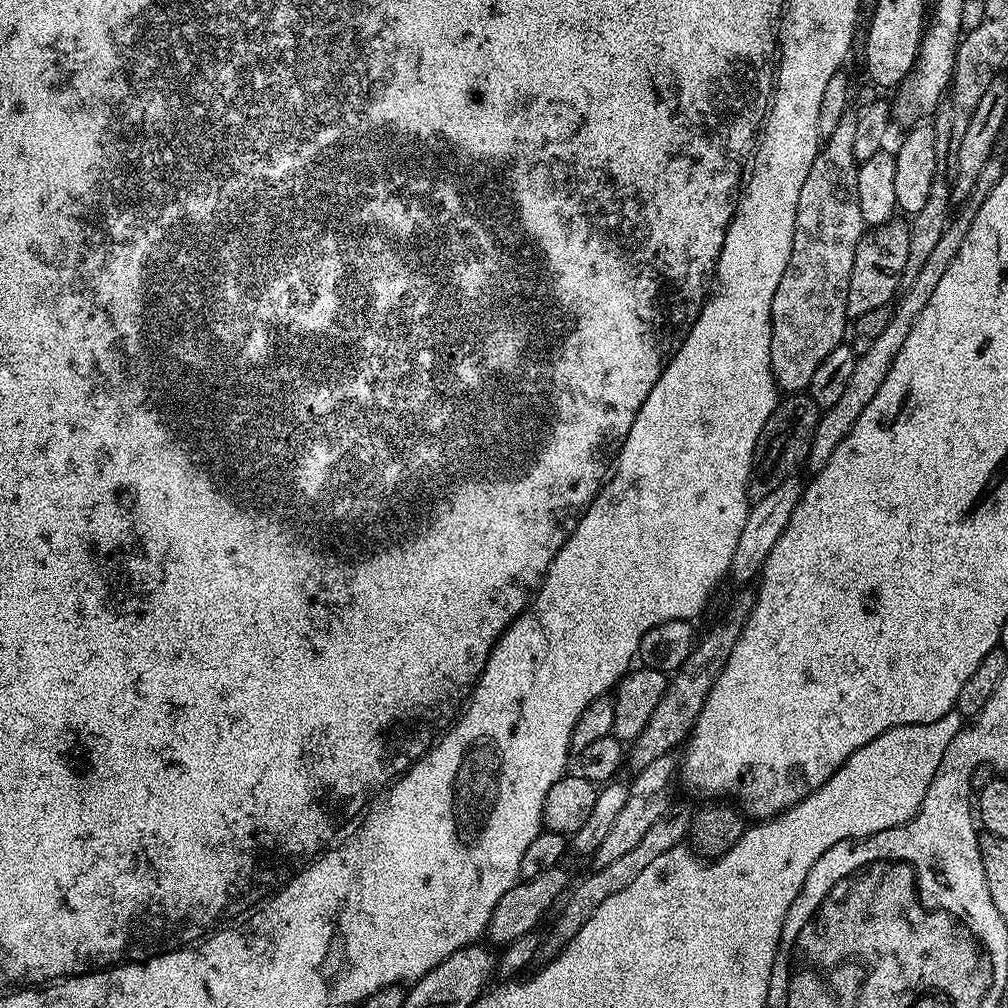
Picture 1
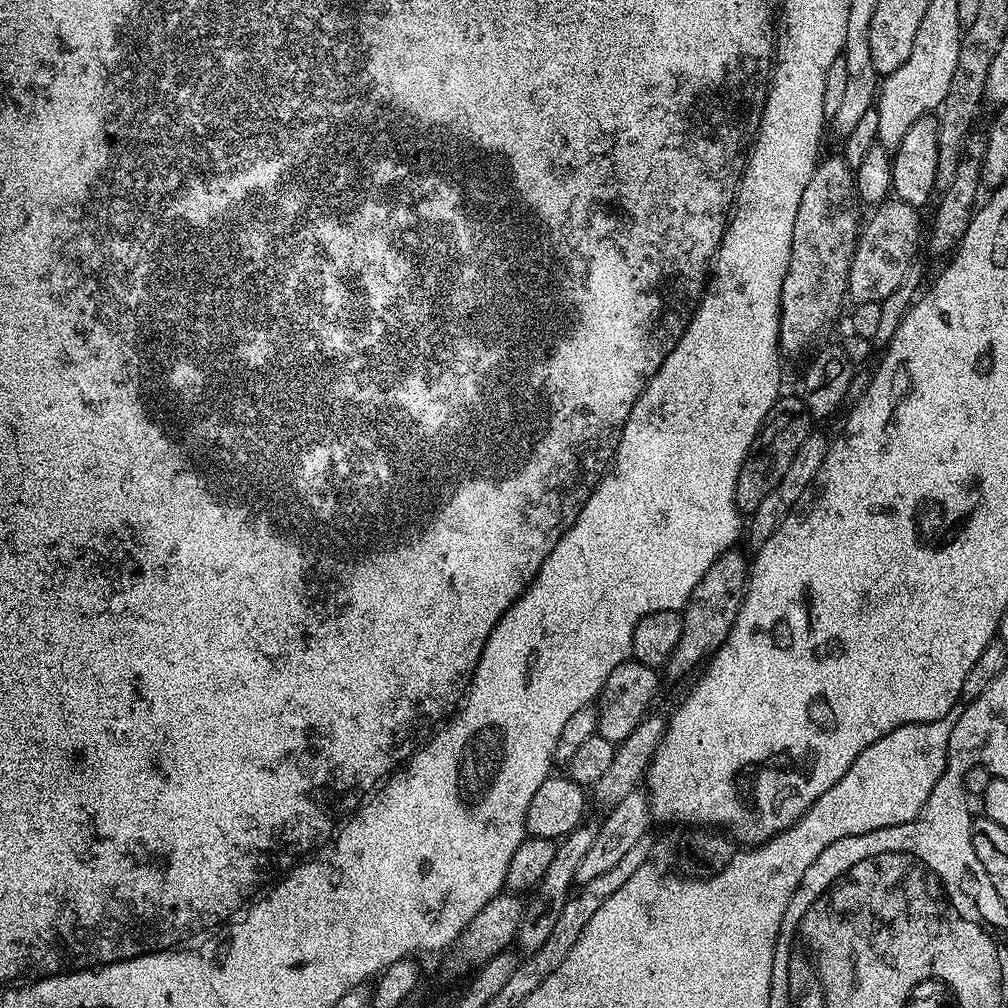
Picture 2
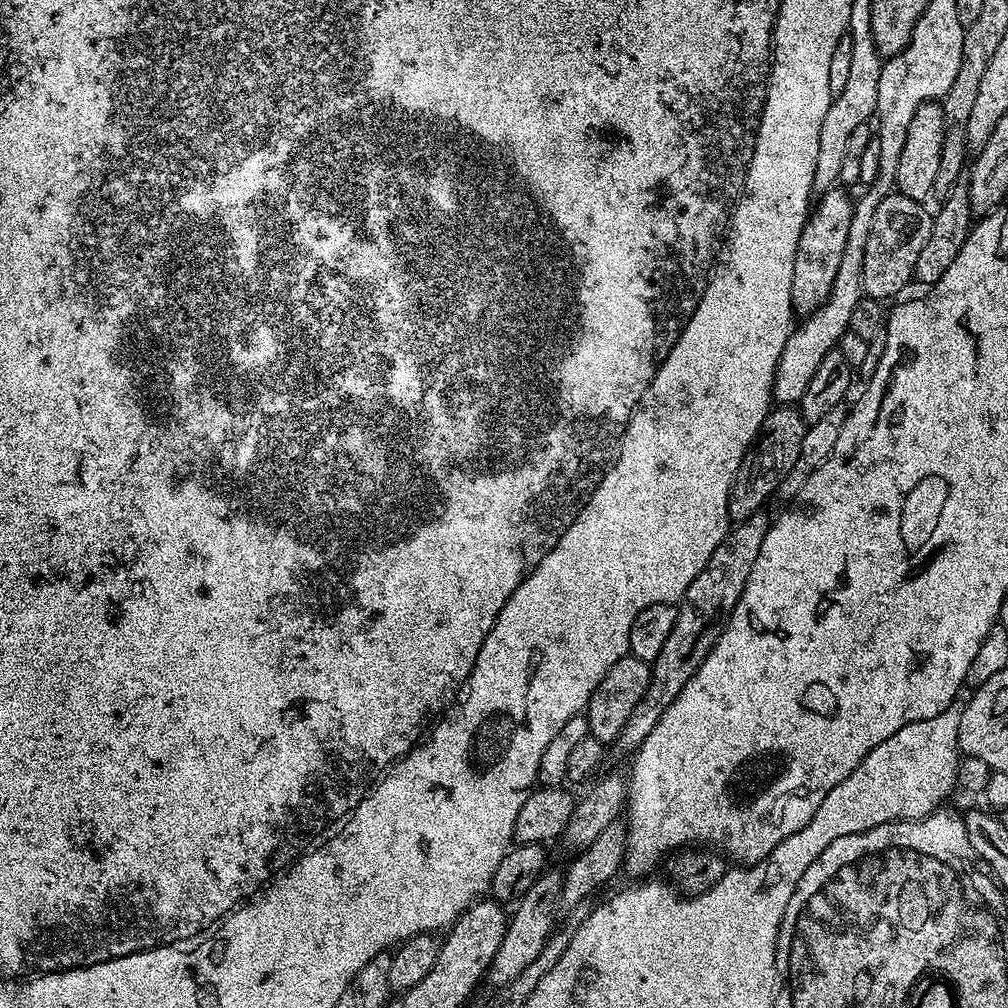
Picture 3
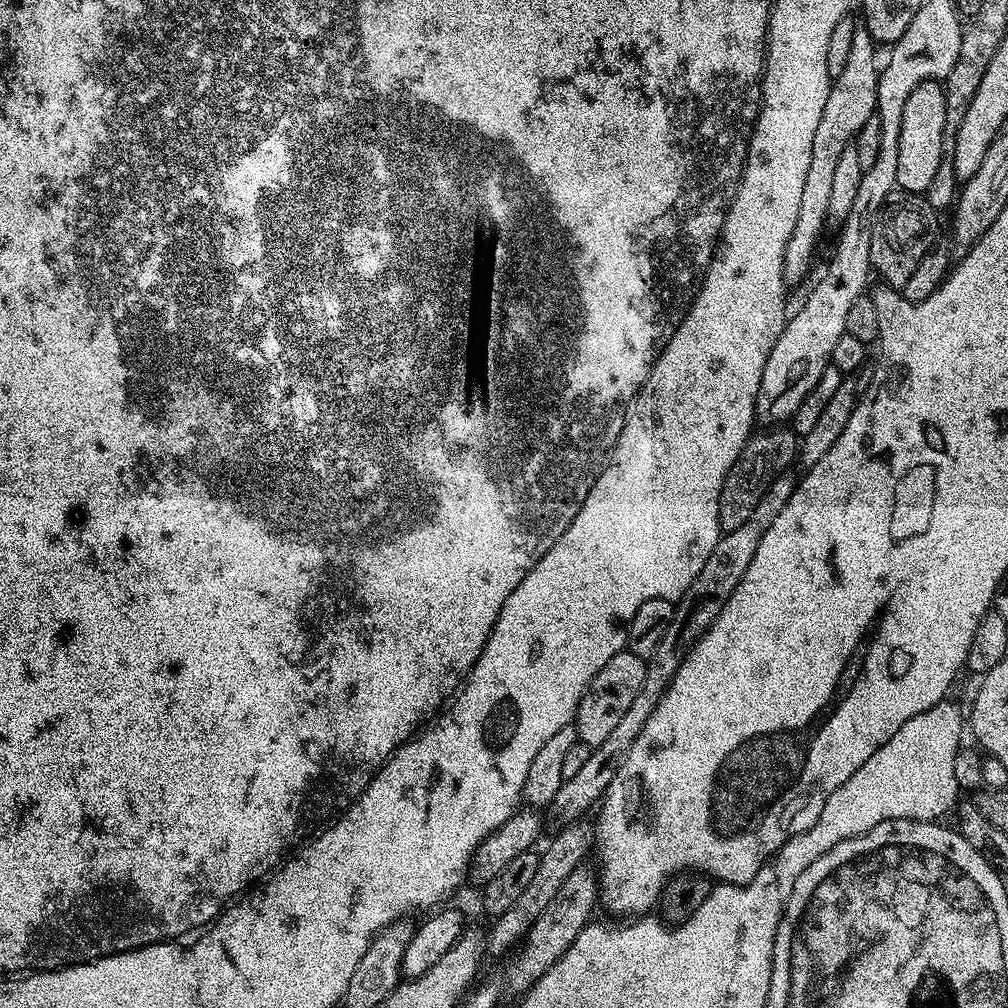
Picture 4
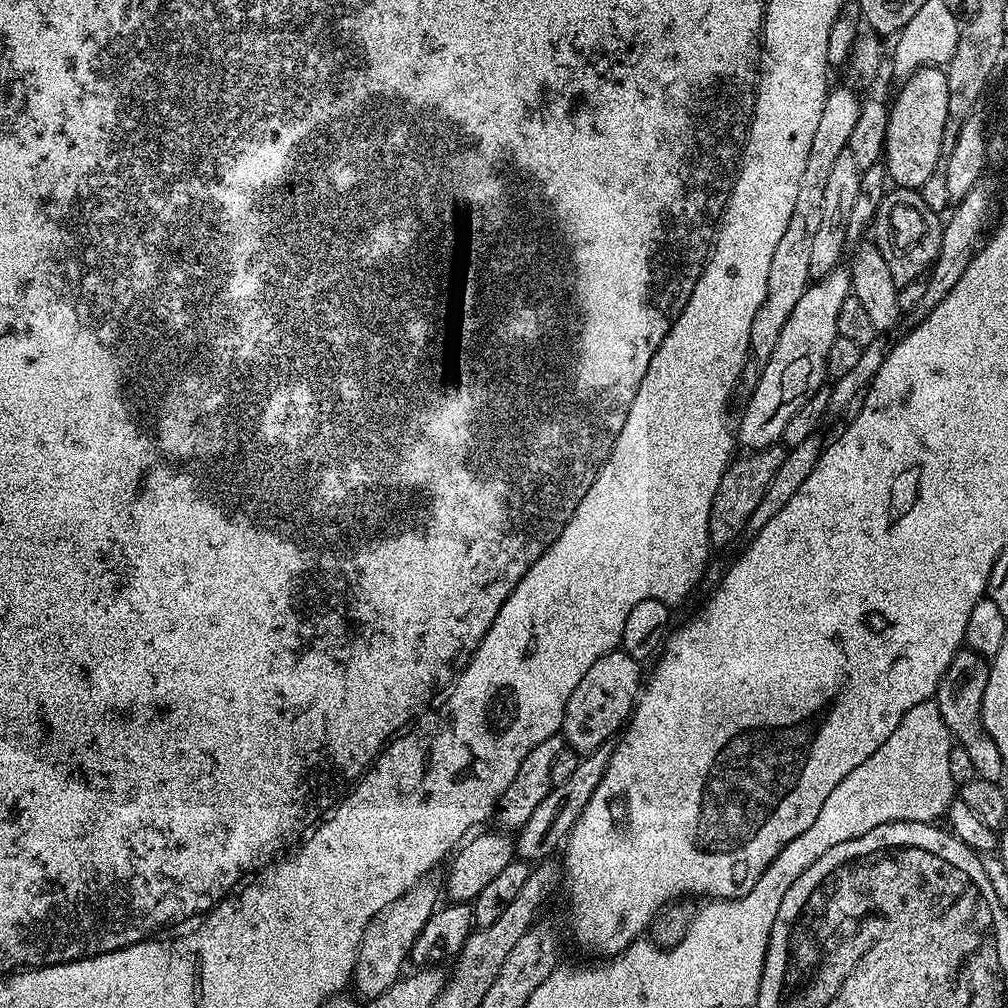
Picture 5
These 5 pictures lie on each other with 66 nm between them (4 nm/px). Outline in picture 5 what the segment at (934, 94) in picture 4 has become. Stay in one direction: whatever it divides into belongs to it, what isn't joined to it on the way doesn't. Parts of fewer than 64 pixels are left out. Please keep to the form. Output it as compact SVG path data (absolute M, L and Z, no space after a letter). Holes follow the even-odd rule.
M940 66L919 68L901 83L904 85L890 100L882 160L888 169L889 181L896 188L919 190L926 178L941 167L942 134L948 117L947 77L947 71Z

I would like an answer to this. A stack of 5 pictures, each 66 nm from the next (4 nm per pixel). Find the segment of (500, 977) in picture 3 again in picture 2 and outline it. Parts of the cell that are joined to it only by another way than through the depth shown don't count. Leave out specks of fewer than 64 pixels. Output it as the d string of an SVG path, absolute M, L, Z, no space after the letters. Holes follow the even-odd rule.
M583 822L557 843L554 859L550 862L550 867L546 869L542 882L531 893L530 899L532 901L529 899L525 903L522 922L518 926L514 944L525 957L541 949L543 944L546 943L546 938L553 933L558 914L573 891L574 877L578 874L578 865L582 862L582 857L589 852L590 846L593 845L594 838L599 830L599 823L593 822L593 824L589 824L589 822Z

